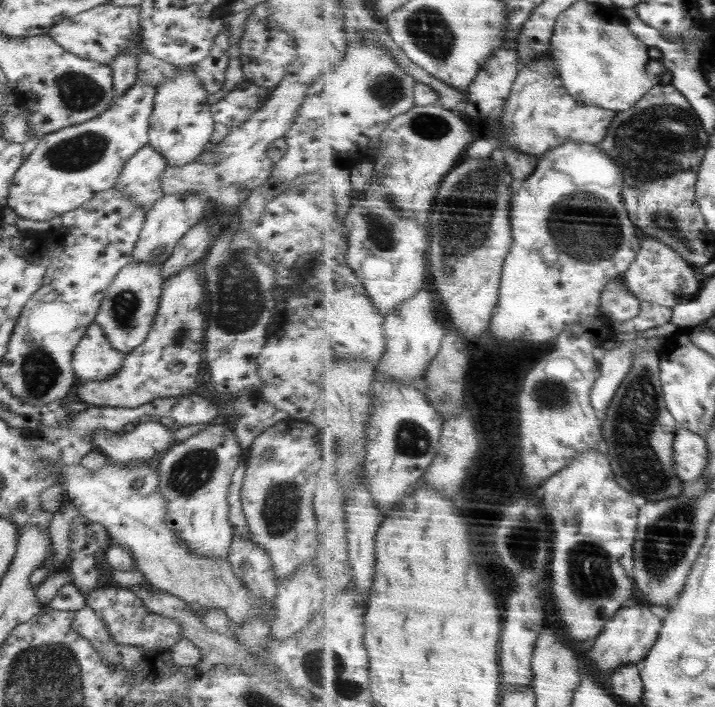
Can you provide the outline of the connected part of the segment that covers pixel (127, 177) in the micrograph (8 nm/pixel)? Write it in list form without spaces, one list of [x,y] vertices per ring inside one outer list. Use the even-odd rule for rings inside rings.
[[[146,144],[121,168],[113,188],[147,211],[162,198],[159,177],[165,168],[166,159]]]

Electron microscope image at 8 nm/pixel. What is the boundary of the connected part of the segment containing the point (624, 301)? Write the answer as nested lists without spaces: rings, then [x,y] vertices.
[[[615,279],[604,291],[601,312],[608,318],[627,321],[640,314],[642,303],[624,282]]]

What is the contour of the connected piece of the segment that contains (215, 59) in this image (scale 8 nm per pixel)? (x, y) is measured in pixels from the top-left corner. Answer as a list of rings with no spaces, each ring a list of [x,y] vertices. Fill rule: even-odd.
[[[225,17],[224,32],[220,32],[214,40],[214,46],[210,49],[209,56],[194,65],[194,75],[200,79],[207,94],[214,94],[222,88],[225,81],[226,70],[229,66],[230,28]]]

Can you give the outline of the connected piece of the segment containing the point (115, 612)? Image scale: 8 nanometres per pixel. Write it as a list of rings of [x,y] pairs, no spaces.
[[[101,587],[92,589],[86,595],[86,606],[92,608],[96,615],[106,623],[108,634],[118,644],[124,646],[143,646],[150,650],[169,648],[182,639],[182,627],[176,619],[168,619],[148,611],[143,600],[138,598],[129,588]]]

